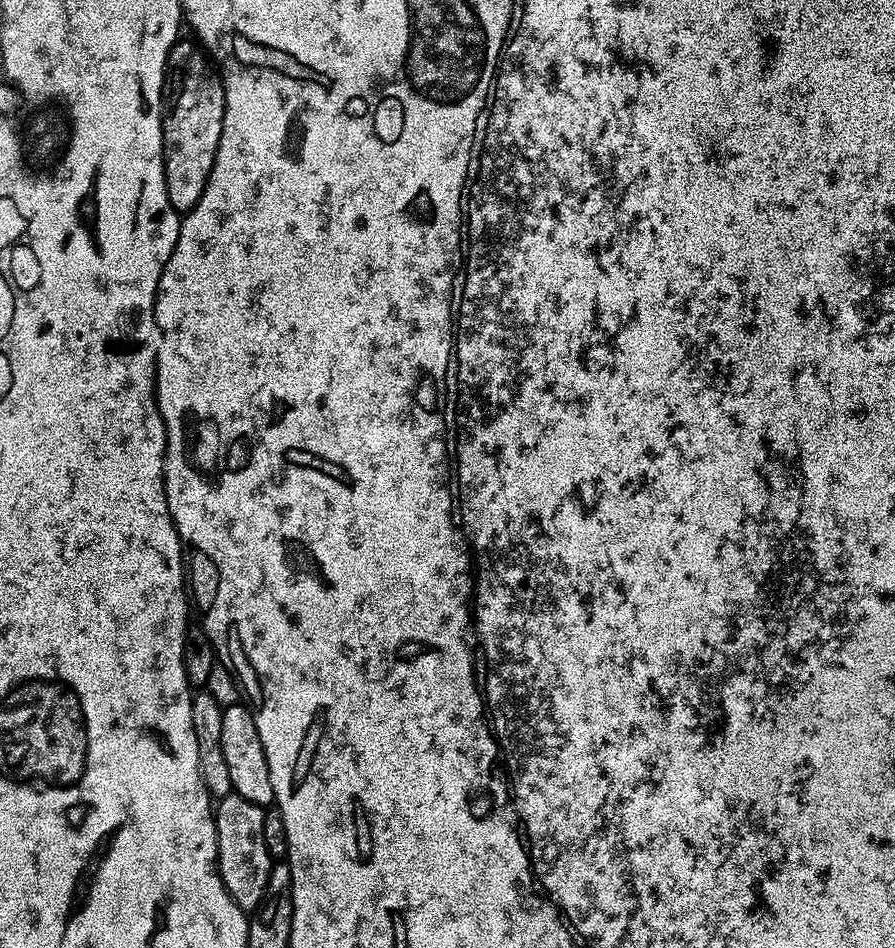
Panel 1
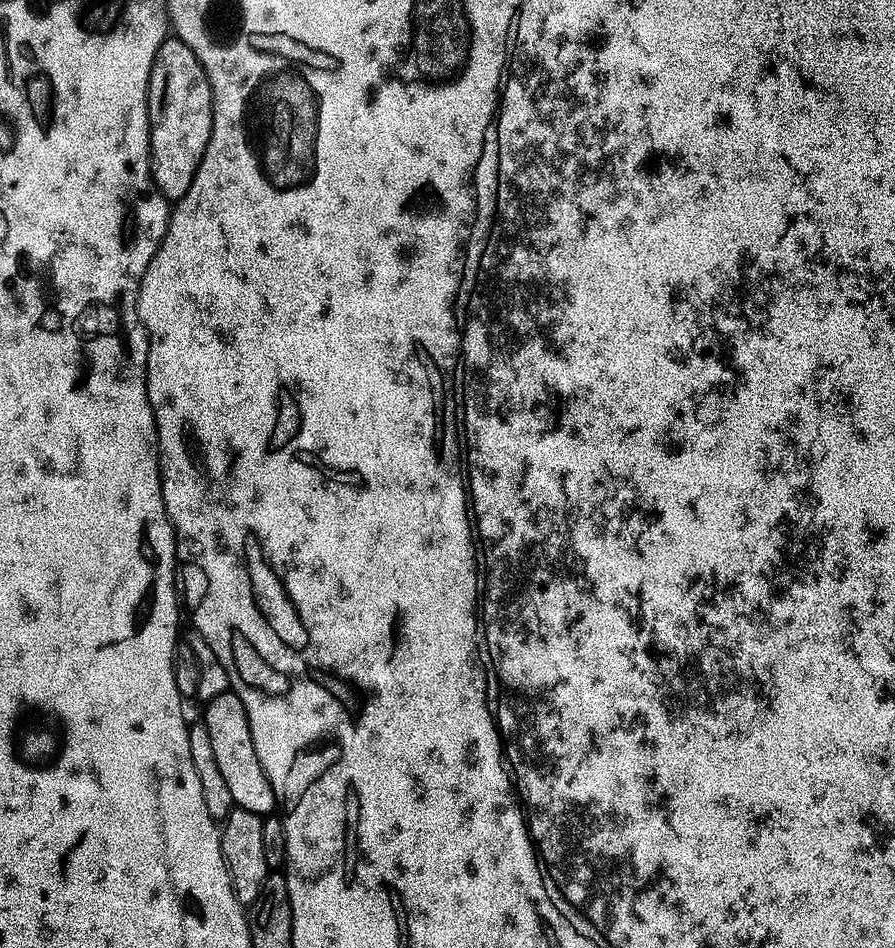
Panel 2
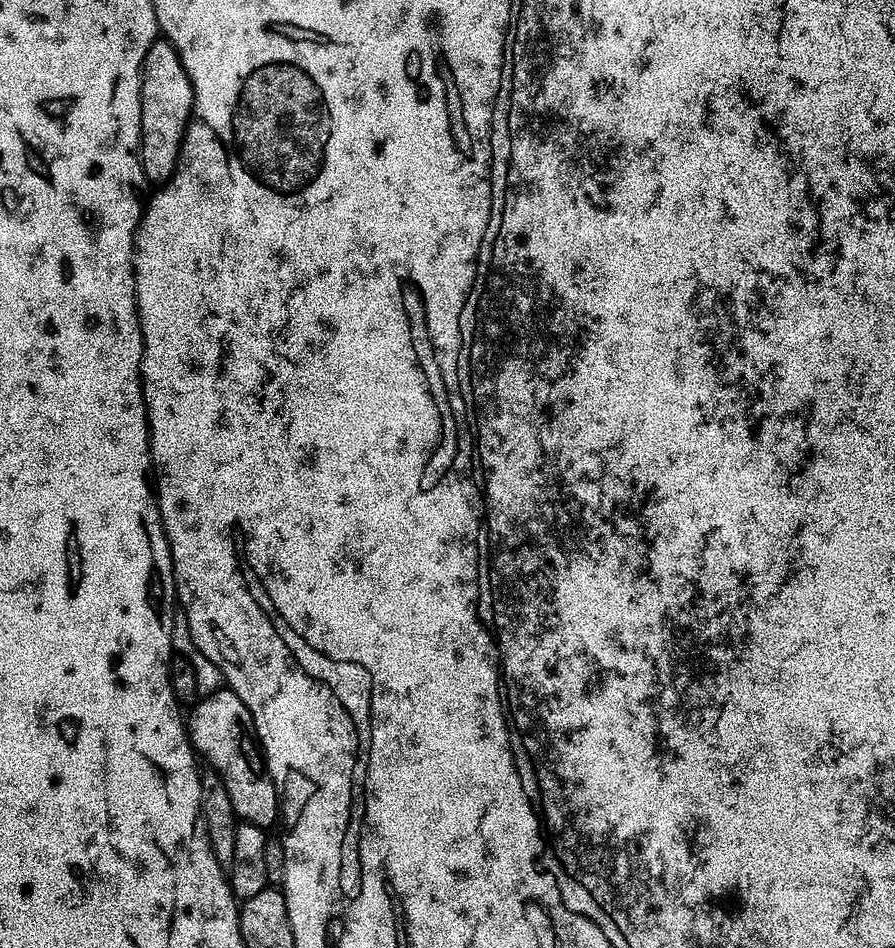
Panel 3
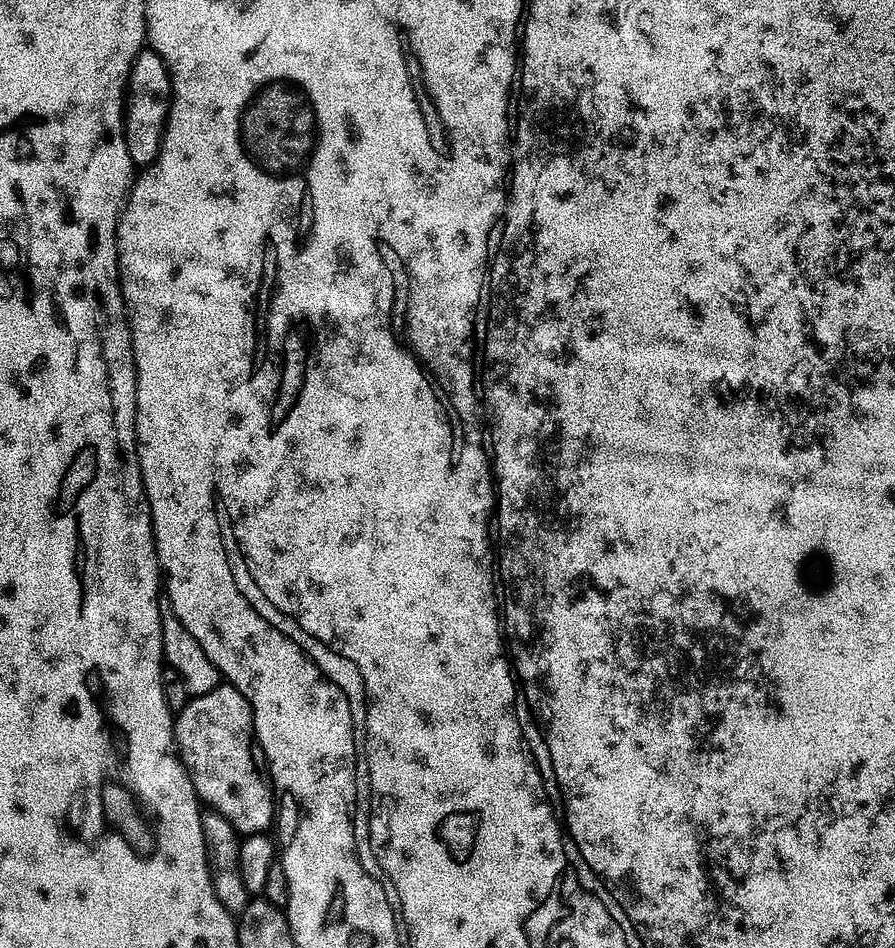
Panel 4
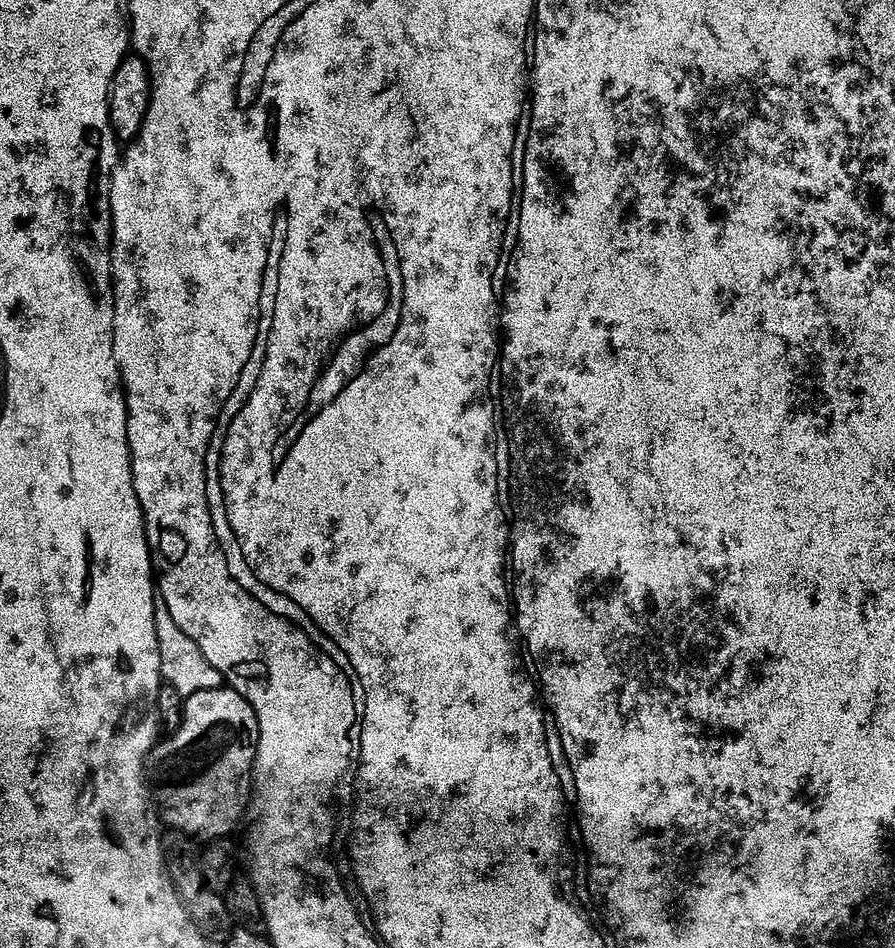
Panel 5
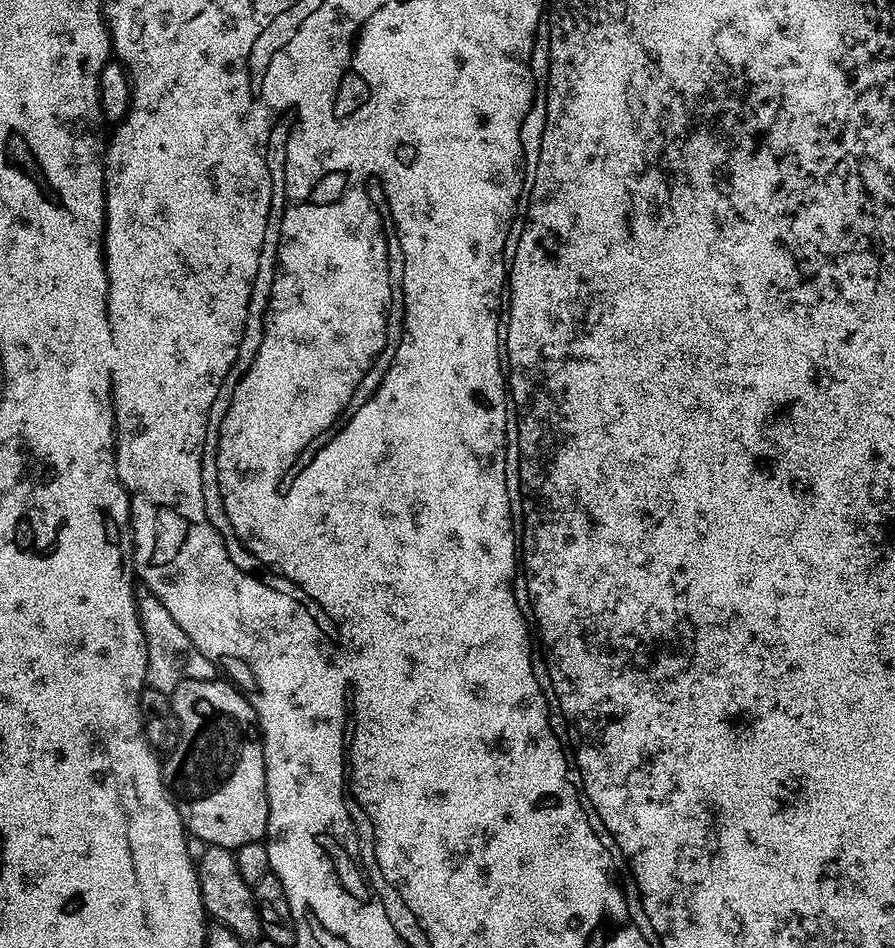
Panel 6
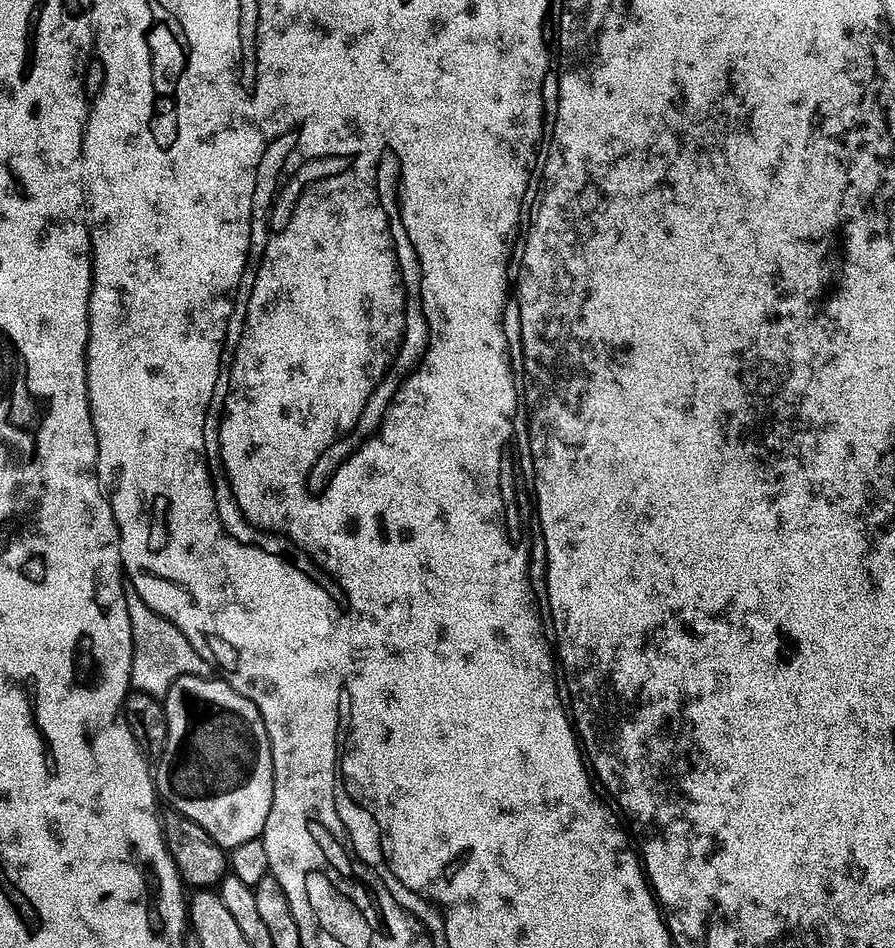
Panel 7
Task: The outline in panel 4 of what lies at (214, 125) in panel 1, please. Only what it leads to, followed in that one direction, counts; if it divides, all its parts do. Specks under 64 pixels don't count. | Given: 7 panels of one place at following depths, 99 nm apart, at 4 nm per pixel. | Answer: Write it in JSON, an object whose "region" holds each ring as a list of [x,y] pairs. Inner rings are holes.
{"region":[[[151,50],[139,52],[128,75],[124,101],[124,137],[133,165],[143,170],[151,168],[160,156],[160,143],[164,141],[164,128],[168,125],[168,111],[172,108],[172,75],[166,62]]]}

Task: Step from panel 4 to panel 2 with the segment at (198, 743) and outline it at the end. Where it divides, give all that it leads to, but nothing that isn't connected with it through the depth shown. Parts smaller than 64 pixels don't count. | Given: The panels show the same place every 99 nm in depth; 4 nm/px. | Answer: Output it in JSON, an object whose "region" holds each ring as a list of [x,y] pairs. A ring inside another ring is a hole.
{"region":[[[229,690],[208,702],[204,710],[202,723],[206,730],[210,730],[210,742],[214,745],[218,766],[226,777],[226,783],[230,785],[230,794],[234,794],[236,807],[250,810],[250,814],[271,817],[278,808],[276,791],[274,786],[270,786],[270,778],[266,778],[264,767],[258,758],[254,734],[250,730],[250,718],[246,714],[242,698],[238,698],[235,692]]]}

